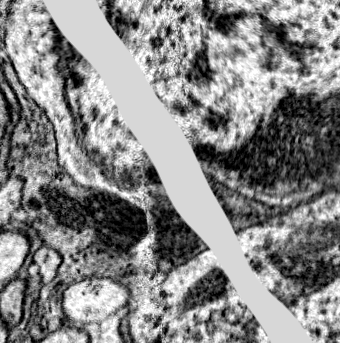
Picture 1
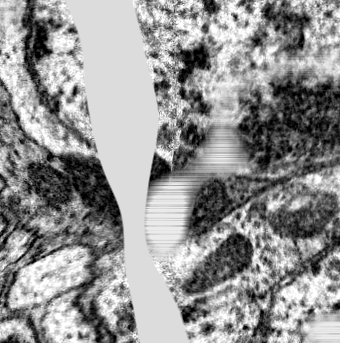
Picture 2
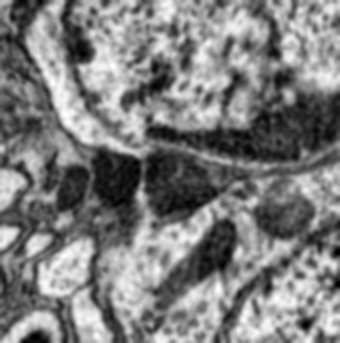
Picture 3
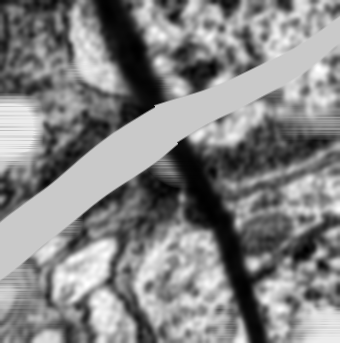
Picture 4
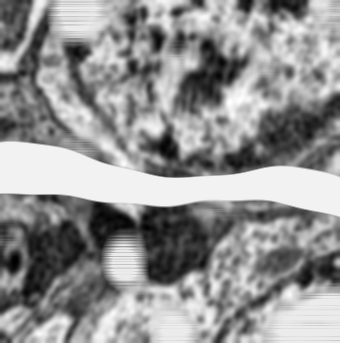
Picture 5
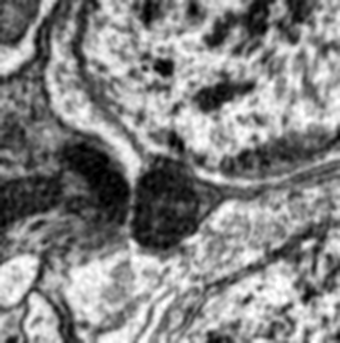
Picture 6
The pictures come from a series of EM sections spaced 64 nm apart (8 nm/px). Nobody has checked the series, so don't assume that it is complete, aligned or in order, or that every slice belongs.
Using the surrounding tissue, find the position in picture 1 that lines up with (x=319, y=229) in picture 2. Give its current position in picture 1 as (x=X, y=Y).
(x=329, y=252)

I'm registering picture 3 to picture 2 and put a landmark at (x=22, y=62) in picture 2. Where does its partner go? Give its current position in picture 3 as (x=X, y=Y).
(x=56, y=56)

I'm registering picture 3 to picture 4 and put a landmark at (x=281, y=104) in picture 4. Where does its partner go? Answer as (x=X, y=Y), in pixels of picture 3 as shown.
(x=294, y=87)

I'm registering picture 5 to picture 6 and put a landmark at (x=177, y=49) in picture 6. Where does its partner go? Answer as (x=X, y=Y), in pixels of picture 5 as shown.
(x=171, y=8)

